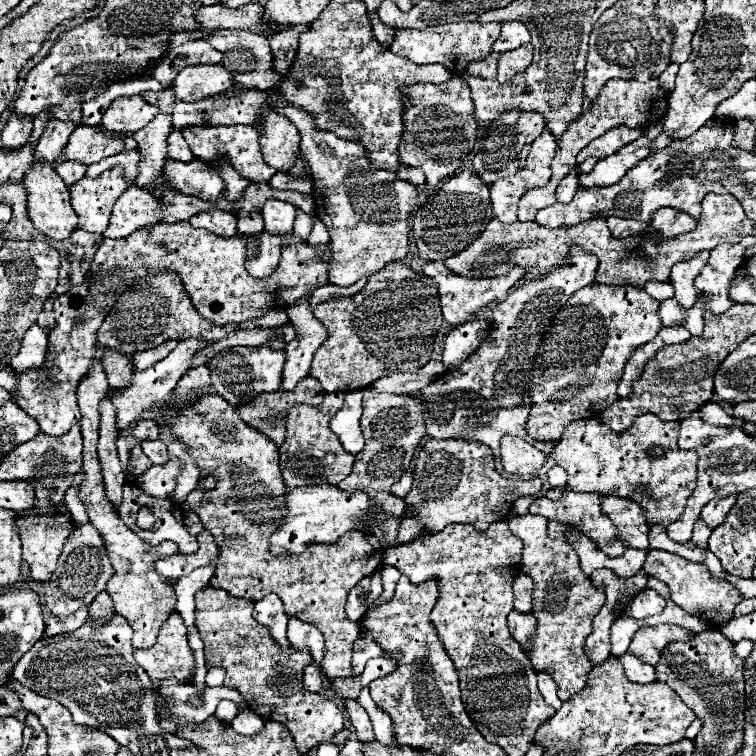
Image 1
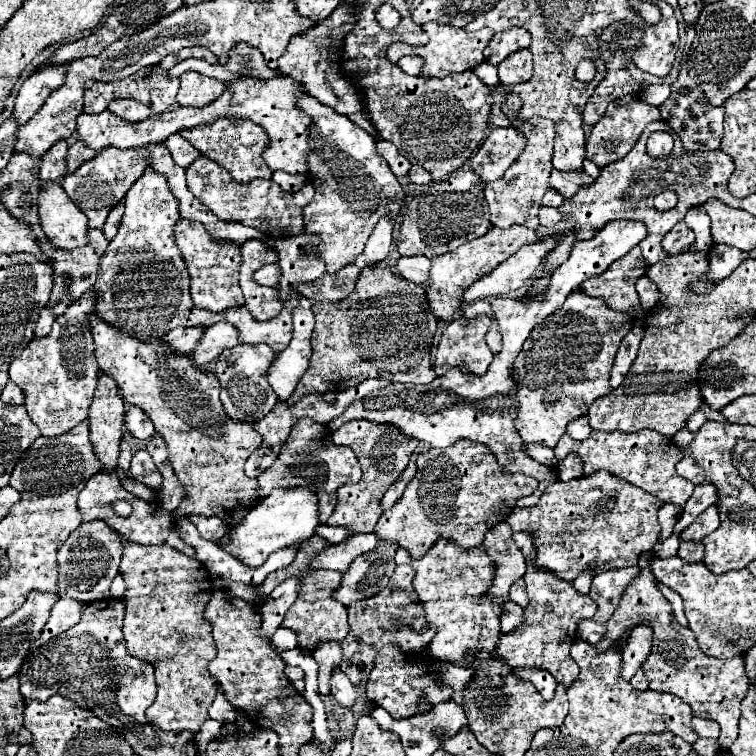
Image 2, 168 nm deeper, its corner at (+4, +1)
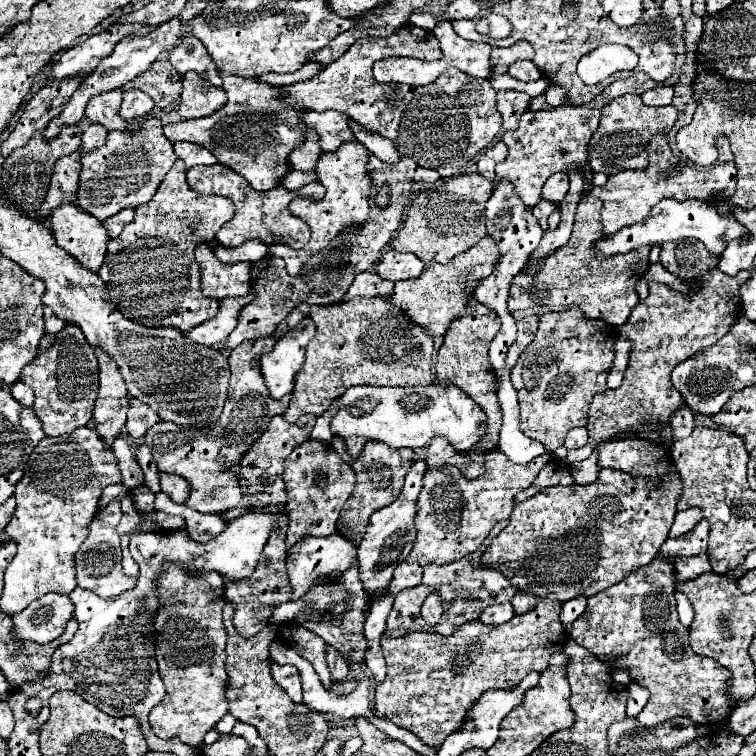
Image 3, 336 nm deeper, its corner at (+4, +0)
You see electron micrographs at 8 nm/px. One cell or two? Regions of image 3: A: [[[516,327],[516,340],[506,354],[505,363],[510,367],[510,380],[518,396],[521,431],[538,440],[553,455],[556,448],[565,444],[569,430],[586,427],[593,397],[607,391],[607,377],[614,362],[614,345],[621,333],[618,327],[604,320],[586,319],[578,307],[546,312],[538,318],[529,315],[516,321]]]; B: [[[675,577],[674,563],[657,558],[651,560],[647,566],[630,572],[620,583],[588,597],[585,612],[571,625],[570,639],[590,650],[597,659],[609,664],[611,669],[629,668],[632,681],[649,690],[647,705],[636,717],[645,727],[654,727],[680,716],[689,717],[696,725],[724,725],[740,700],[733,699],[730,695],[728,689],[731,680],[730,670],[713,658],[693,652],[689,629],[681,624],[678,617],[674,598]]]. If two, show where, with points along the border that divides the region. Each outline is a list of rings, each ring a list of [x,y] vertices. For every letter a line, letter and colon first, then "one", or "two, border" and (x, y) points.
A: two, border (537, 318), (537, 328), (533, 339), (520, 352), (516, 362), (510, 367)
B: one

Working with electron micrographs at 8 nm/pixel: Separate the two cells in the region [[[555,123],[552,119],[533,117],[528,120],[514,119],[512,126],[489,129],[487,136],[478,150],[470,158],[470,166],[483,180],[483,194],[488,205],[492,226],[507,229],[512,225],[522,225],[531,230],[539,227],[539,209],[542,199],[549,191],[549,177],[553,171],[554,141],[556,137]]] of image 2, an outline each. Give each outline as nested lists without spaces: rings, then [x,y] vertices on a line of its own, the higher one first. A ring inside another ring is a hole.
[[[533,117],[528,120],[514,119],[512,127],[525,135],[525,150],[504,171],[501,179],[484,183],[483,194],[488,205],[492,226],[507,229],[512,225],[522,225],[531,230],[539,227],[539,209],[542,199],[549,191],[549,177],[553,171],[554,141],[556,137],[555,123],[552,119]]]
[[[515,127],[489,129],[484,142],[469,160],[471,169],[484,183],[501,179],[525,150],[525,144],[525,135]]]

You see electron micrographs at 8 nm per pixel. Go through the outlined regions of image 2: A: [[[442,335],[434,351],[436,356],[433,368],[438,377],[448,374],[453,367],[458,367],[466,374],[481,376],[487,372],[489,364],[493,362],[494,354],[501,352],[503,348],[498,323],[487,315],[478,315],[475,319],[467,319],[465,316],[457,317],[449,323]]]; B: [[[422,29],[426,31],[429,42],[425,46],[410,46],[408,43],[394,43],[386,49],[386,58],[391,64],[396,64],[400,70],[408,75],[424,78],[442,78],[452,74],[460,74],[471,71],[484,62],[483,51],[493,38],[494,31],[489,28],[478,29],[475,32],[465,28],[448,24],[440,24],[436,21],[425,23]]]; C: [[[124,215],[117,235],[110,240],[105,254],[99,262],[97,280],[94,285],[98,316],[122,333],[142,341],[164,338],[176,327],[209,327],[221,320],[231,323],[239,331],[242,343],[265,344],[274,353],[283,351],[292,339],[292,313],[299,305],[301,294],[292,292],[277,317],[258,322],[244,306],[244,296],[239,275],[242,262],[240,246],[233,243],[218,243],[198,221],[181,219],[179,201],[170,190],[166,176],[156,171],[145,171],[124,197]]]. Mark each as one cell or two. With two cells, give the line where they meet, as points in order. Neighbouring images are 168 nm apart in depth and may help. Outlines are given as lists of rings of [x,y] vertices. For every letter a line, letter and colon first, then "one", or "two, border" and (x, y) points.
A: two, border (493, 321), (485, 336), (486, 344), (493, 354)
B: two, border (397, 64), (403, 56), (415, 54), (421, 60), (420, 75)
C: two, border (180, 218), (173, 228), (174, 239), (188, 270), (192, 301), (213, 312), (244, 306)

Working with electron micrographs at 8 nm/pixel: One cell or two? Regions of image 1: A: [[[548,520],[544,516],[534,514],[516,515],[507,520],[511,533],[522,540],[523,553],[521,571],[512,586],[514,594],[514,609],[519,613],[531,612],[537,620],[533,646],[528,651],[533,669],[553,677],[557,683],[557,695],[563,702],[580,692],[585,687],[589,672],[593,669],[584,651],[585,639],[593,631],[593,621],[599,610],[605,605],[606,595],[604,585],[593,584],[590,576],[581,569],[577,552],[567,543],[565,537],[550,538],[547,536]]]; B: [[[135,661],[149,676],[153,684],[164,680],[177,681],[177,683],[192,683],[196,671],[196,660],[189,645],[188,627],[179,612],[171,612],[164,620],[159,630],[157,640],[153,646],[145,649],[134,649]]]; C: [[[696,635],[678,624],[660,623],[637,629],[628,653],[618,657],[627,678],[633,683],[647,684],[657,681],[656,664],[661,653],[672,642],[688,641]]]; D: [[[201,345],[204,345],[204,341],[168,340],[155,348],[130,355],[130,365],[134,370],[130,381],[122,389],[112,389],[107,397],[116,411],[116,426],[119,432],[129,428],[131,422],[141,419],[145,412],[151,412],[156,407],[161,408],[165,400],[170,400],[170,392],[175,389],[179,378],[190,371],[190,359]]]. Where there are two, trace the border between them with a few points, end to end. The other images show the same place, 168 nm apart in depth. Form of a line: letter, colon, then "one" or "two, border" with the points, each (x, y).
A: two, border (521, 571), (532, 580), (531, 611)
B: one
C: two, border (627, 653), (631, 653), (642, 661), (654, 666)
D: two, border (178, 342), (160, 360), (142, 370), (134, 371)

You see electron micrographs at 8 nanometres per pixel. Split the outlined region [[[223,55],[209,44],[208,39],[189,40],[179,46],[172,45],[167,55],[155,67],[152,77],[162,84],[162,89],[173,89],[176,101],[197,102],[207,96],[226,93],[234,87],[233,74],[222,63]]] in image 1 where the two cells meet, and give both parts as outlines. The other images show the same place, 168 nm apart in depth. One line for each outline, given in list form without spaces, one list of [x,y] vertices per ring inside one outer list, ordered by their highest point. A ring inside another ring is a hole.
[[[208,39],[189,40],[179,46],[172,45],[167,55],[155,67],[152,77],[162,84],[162,89],[172,89],[177,73],[186,66],[222,63],[223,55],[209,44]]]
[[[223,63],[186,66],[172,85],[176,101],[197,102],[207,96],[226,93],[234,87],[233,74]]]

